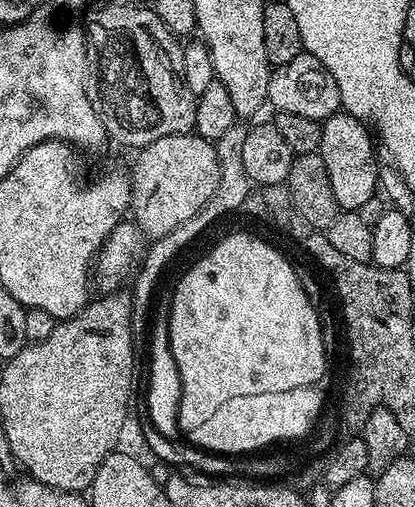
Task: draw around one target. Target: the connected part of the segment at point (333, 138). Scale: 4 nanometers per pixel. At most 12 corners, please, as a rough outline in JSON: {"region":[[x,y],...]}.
{"region":[[324,119],[318,152],[341,211],[377,197],[373,131]]}

